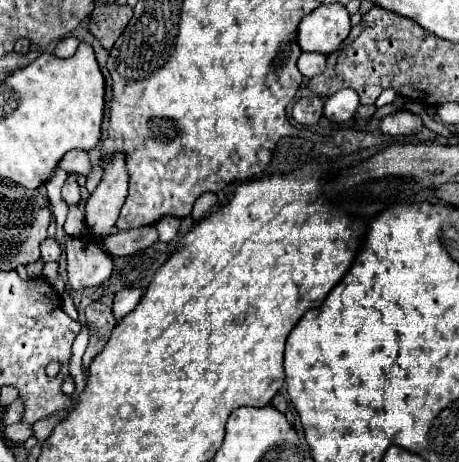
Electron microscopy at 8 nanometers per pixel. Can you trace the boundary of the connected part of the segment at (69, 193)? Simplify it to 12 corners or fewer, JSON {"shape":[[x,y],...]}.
{"shape":[[70,175],[62,187],[62,199],[68,205],[80,203],[76,177]]}

